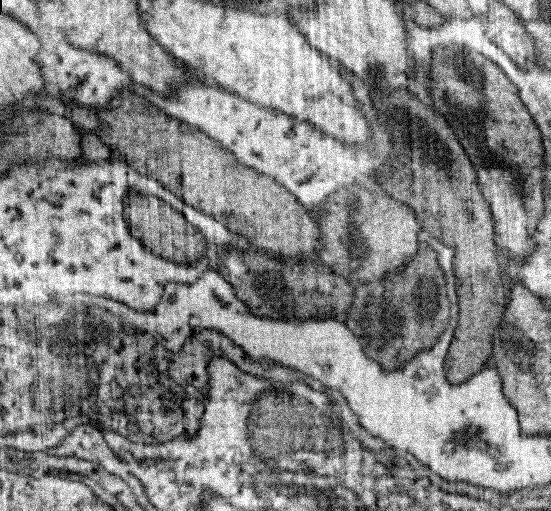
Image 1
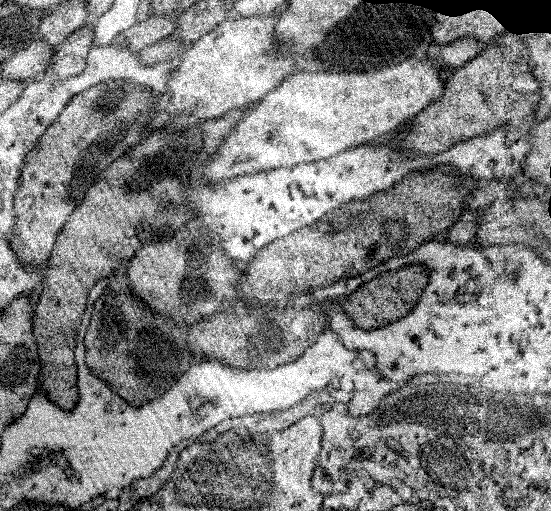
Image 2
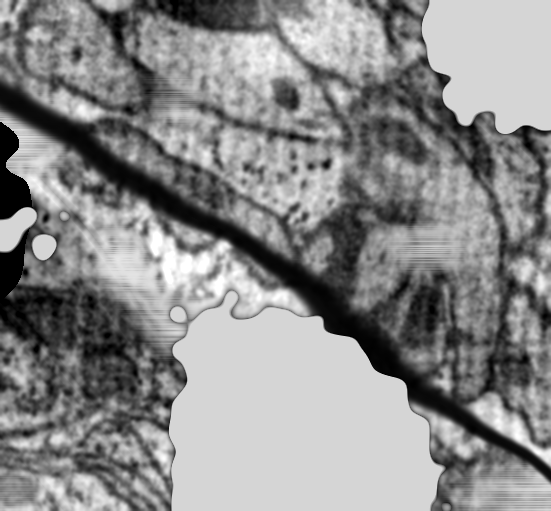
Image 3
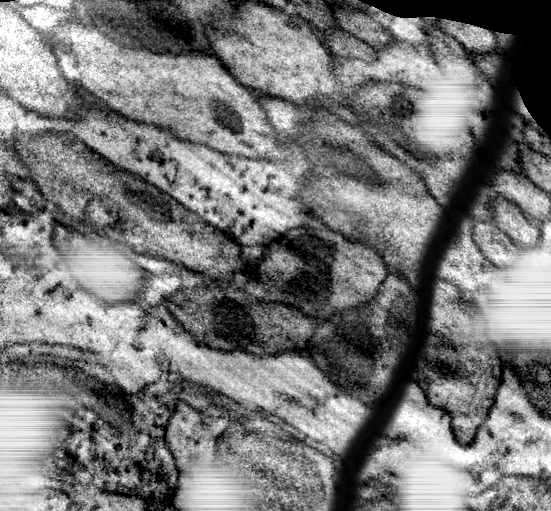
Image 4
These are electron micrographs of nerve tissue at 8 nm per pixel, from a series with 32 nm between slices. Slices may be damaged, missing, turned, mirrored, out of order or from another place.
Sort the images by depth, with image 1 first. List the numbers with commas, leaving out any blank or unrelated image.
1, 2, 3, 4

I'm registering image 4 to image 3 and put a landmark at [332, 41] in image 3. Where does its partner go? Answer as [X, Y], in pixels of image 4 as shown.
[278, 68]

